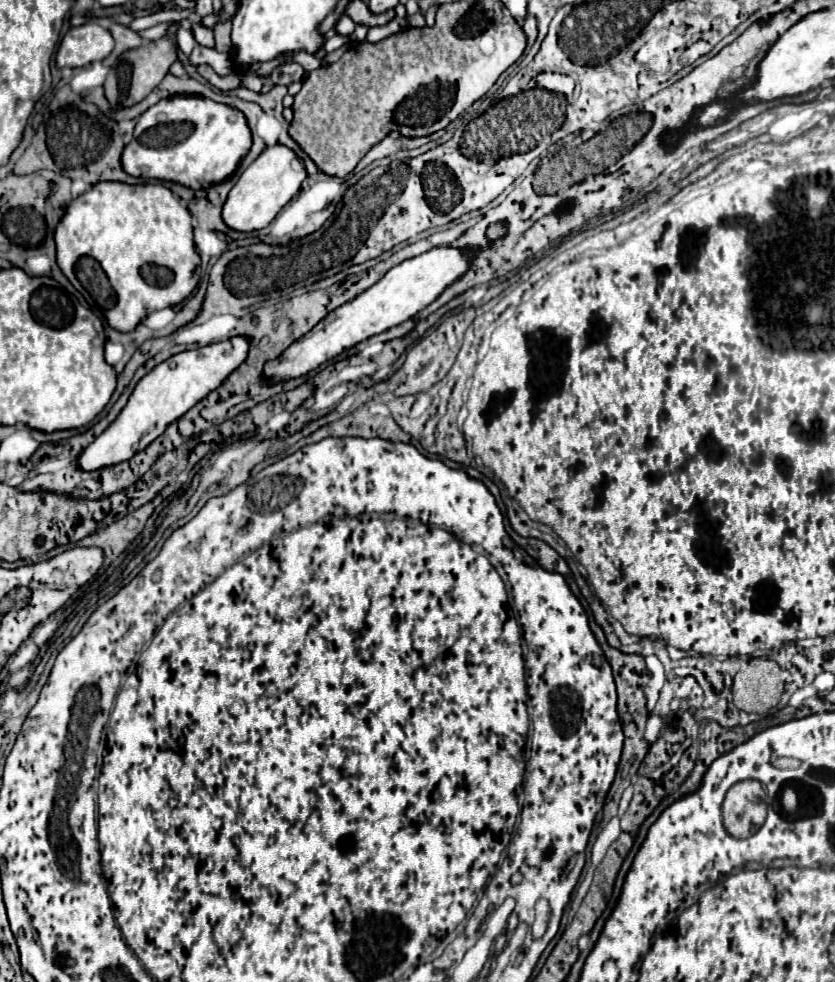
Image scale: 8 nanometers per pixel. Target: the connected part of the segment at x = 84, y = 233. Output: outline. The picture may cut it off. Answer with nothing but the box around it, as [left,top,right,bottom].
[55,182,201,332]

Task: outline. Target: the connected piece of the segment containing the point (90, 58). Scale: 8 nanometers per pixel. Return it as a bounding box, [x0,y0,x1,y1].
[57,22,113,68]

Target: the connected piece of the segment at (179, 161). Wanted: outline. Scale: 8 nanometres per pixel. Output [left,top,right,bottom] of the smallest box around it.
[121,96,251,190]

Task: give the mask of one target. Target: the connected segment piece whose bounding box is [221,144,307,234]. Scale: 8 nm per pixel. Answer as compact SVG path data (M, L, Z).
M283 144L265 148L261 156L239 176L237 184L231 188L221 212L223 222L231 230L245 232L245 234L269 226L271 220L277 216L277 212L301 190L305 178L307 178L305 166L295 156L293 150L289 150Z

